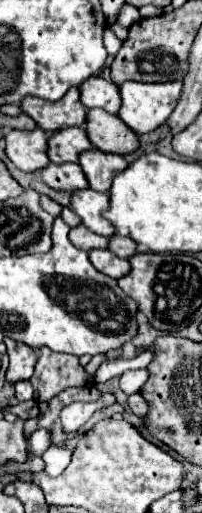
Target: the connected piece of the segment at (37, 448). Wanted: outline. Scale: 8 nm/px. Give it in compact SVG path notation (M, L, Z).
M38 429L30 437L30 449L34 455L42 455L52 443L48 443L48 429Z

